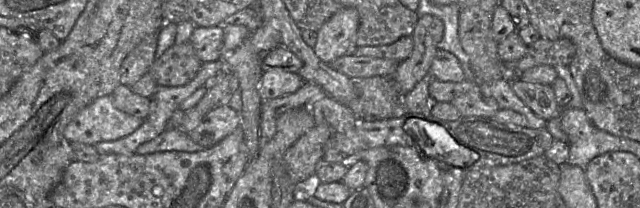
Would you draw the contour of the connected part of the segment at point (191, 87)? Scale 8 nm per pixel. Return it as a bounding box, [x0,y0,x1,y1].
[94,61,225,155]

